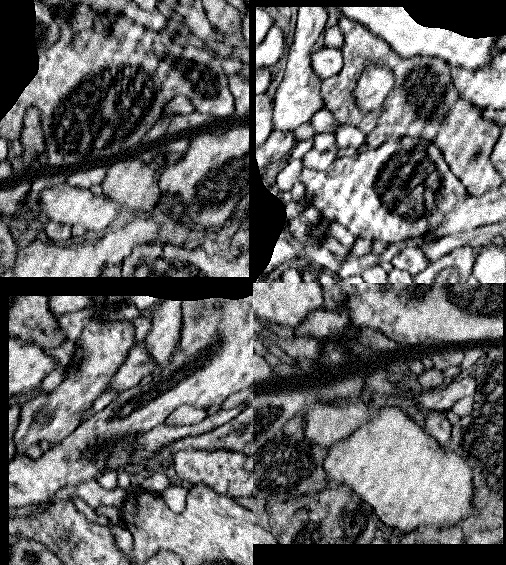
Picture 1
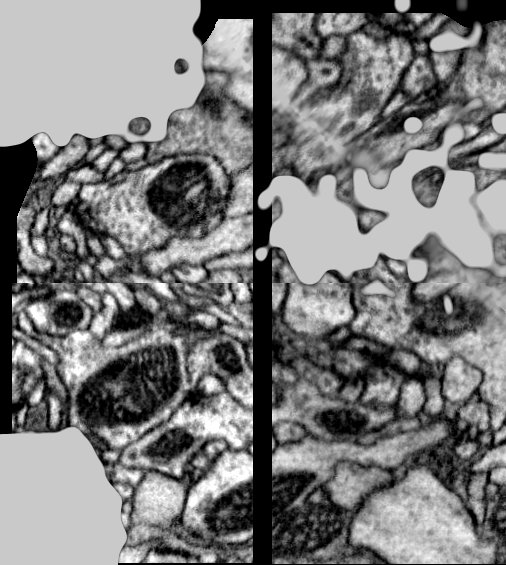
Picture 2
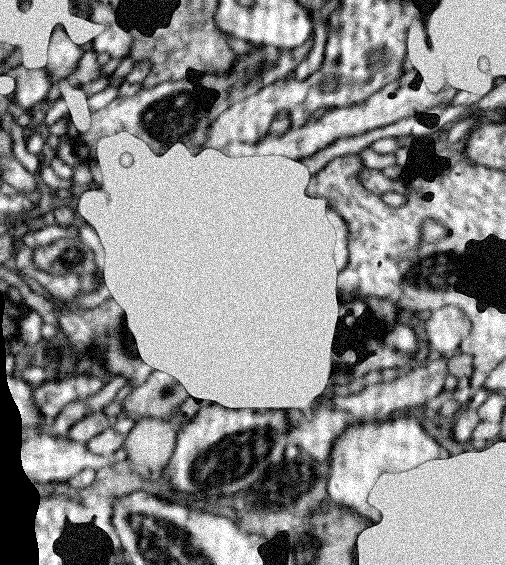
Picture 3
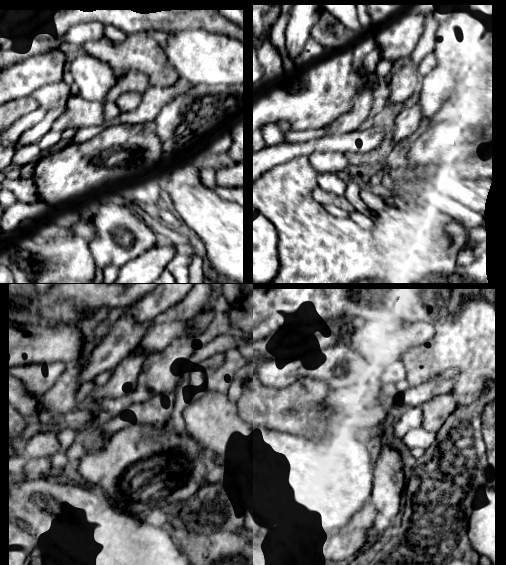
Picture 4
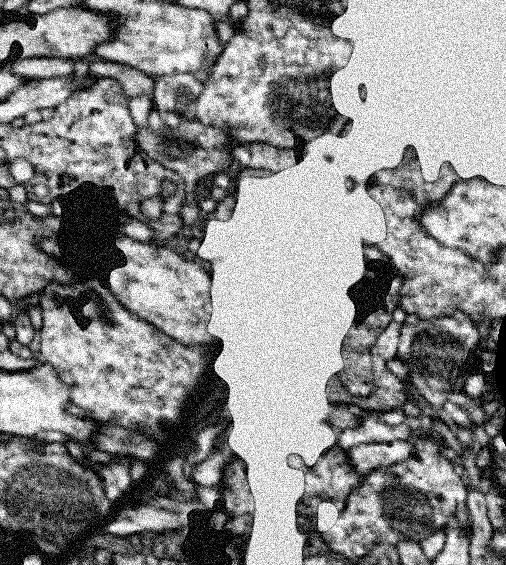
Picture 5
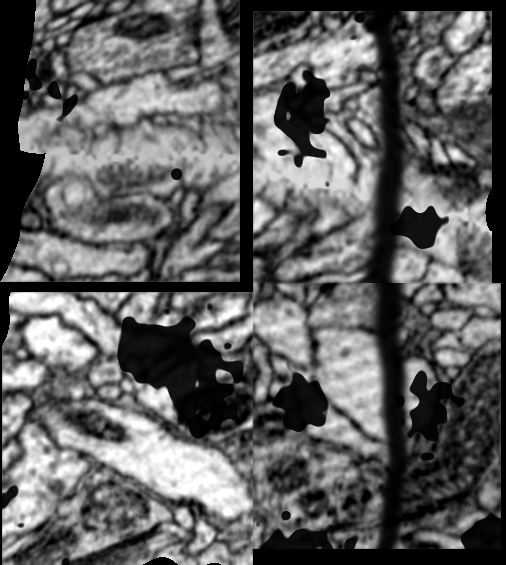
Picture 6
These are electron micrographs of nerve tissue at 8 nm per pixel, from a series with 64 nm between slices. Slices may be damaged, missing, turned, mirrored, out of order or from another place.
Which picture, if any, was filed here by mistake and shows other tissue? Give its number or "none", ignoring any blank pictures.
5

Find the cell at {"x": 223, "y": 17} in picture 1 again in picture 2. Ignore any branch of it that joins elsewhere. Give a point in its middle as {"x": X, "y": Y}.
{"x": 242, "y": 291}

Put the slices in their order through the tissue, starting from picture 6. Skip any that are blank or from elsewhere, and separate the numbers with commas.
6, 4, 3, 2, 1

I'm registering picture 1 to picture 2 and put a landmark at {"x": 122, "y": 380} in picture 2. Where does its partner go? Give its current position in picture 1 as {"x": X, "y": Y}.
{"x": 99, "y": 100}

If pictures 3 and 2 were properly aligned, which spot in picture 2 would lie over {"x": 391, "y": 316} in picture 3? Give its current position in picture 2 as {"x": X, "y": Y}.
{"x": 402, "y": 365}

